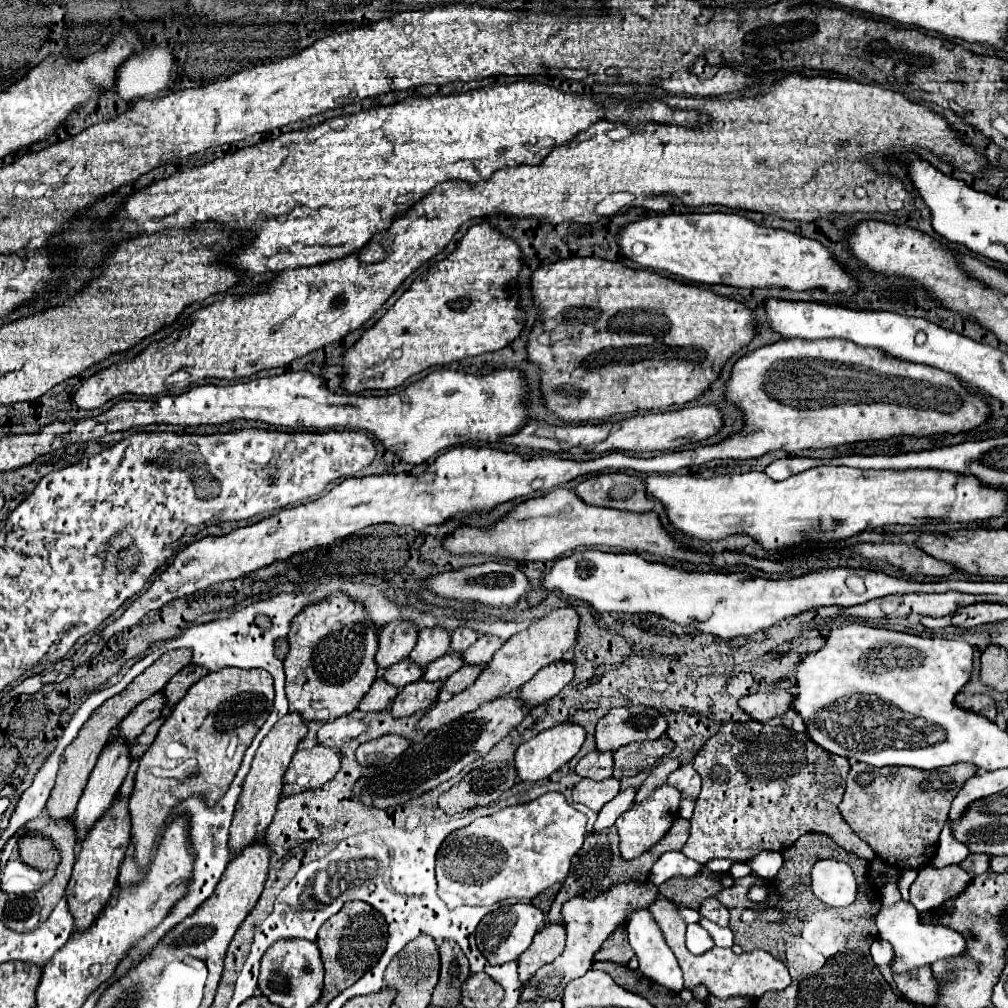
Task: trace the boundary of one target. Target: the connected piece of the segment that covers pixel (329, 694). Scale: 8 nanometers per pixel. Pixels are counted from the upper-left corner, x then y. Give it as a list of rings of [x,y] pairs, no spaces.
[[[336,593],[328,601],[306,607],[298,619],[294,619],[288,643],[290,651],[284,659],[286,671],[286,697],[290,703],[290,713],[300,713],[302,721],[330,721],[342,715],[352,713],[358,707],[358,701],[376,679],[376,637],[378,629],[370,627],[370,621],[364,617],[364,607],[360,603],[350,601],[346,595]]]

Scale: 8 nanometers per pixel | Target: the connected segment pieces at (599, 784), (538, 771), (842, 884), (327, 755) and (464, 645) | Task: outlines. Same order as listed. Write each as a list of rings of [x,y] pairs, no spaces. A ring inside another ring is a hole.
[[[610,777],[606,781],[582,779],[572,791],[572,799],[574,799],[574,803],[584,803],[586,807],[590,807],[592,811],[598,813],[618,793],[620,793],[620,783],[614,777]]]
[[[562,723],[558,727],[538,733],[536,737],[532,737],[530,741],[522,743],[516,749],[516,775],[520,777],[520,781],[528,781],[528,783],[536,783],[550,777],[580,751],[584,739],[586,739],[586,731],[574,723]]]
[[[822,859],[812,869],[812,889],[830,907],[846,907],[856,899],[856,879],[852,869],[836,859]]]
[[[314,745],[312,749],[296,751],[284,777],[282,797],[324,785],[336,775],[338,767],[340,767],[340,753],[334,749]]]
[[[468,627],[456,629],[450,639],[450,653],[464,653],[480,635]]]

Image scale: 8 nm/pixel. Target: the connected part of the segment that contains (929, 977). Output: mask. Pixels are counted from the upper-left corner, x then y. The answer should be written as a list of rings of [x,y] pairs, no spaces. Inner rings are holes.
[[[918,967],[910,973],[894,977],[898,991],[912,1003],[928,1007],[936,1001],[936,979],[930,967]]]

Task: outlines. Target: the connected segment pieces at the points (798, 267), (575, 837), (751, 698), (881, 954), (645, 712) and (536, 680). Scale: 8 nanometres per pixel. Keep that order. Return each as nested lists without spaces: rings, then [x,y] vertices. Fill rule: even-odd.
[[[672,213],[672,215],[654,215],[640,221],[624,225],[616,235],[616,245],[628,259],[636,261],[644,269],[656,273],[668,273],[688,283],[706,283],[706,285],[732,285],[732,287],[788,287],[794,291],[806,291],[812,287],[826,289],[828,293],[854,293],[856,281],[834,263],[830,251],[814,239],[800,237],[784,229],[772,229],[756,225],[754,221],[738,213]]]
[[[546,793],[546,795],[542,795],[542,797],[538,797],[538,799],[530,801],[530,803],[506,807],[506,809],[494,813],[494,815],[480,817],[480,819],[476,819],[474,823],[470,823],[468,827],[458,829],[458,831],[450,833],[450,835],[444,839],[444,843],[442,843],[442,847],[440,847],[440,851],[438,851],[438,855],[436,855],[438,897],[440,897],[442,901],[446,901],[450,909],[456,909],[456,907],[460,907],[460,905],[494,905],[494,903],[498,903],[498,901],[502,901],[502,899],[510,899],[510,897],[520,897],[520,899],[522,899],[522,897],[528,897],[528,899],[534,899],[536,895],[540,895],[542,891],[546,891],[546,889],[552,887],[554,883],[566,879],[568,869],[570,869],[570,859],[578,853],[578,849],[580,849],[582,843],[584,843],[584,833],[586,833],[586,815],[580,813],[580,811],[576,811],[572,805],[568,805],[568,801],[564,799],[562,793]]]
[[[770,691],[770,693],[754,693],[754,695],[746,695],[740,699],[740,707],[754,719],[760,723],[766,723],[770,719],[774,719],[776,715],[782,717],[788,709],[792,709],[792,701],[794,697],[788,691]]]
[[[874,939],[870,946],[870,955],[873,961],[878,965],[889,964],[893,957],[893,949],[888,941]]]
[[[630,705],[608,711],[596,725],[598,751],[616,751],[628,743],[658,739],[666,731],[666,719],[650,707]]]
[[[570,661],[550,663],[548,667],[540,669],[528,683],[524,683],[524,687],[518,691],[518,699],[522,699],[526,707],[530,705],[530,709],[542,705],[558,691],[562,691],[562,687],[566,687],[572,677],[574,677],[574,665]]]

